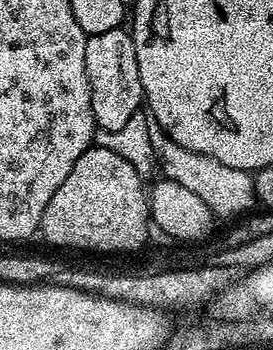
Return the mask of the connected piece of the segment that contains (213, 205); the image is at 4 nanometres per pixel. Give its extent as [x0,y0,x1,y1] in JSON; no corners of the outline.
[148,120,256,219]

